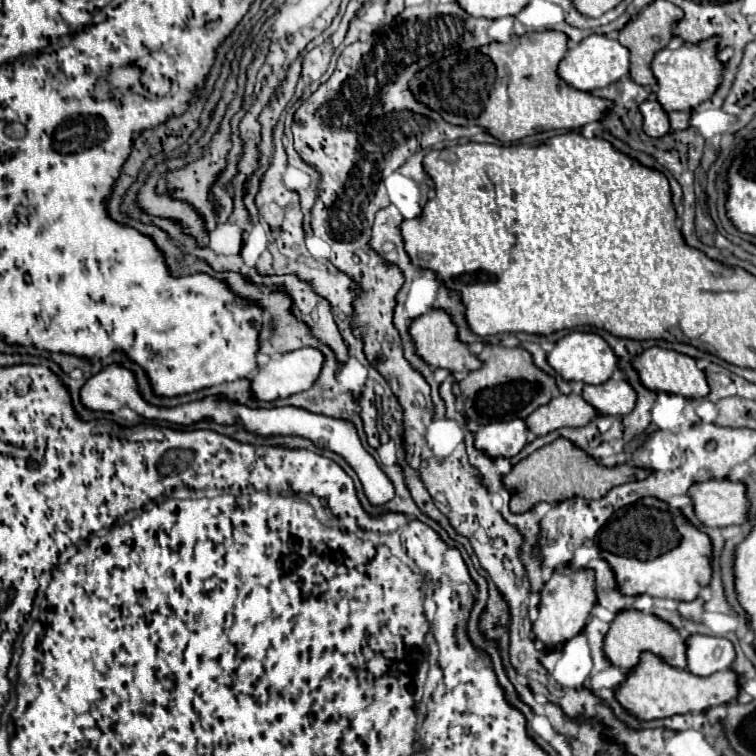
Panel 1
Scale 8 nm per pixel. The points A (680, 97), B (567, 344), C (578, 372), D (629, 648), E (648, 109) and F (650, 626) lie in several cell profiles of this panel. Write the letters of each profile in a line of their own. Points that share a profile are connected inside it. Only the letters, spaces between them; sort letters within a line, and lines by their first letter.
A
B C
D F
E

